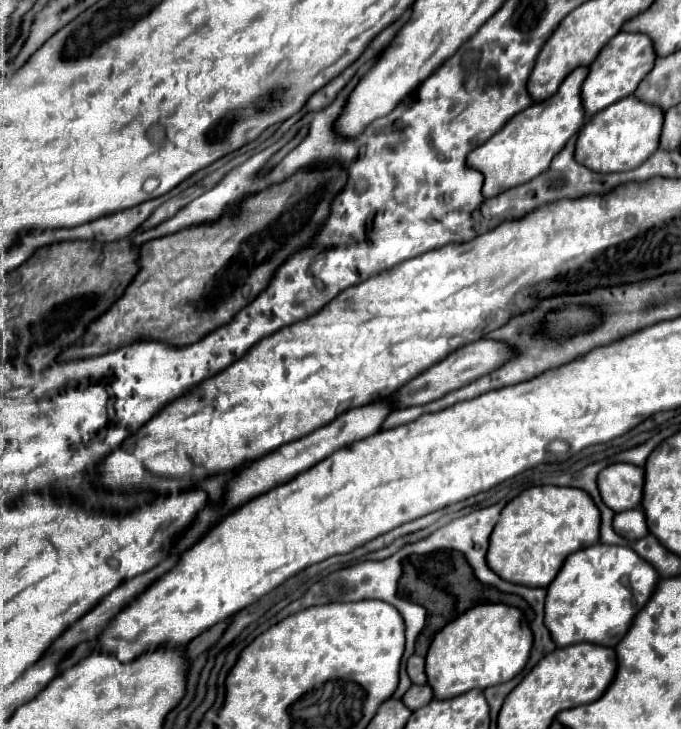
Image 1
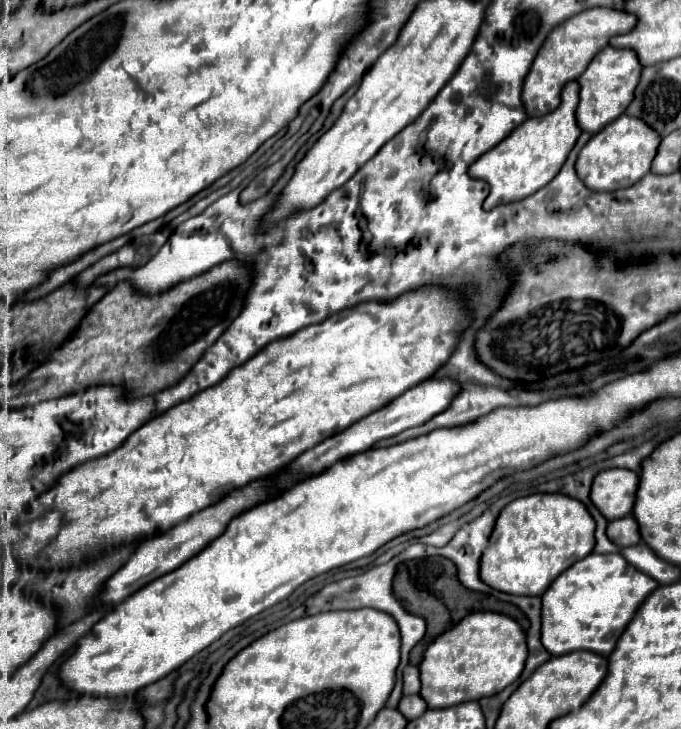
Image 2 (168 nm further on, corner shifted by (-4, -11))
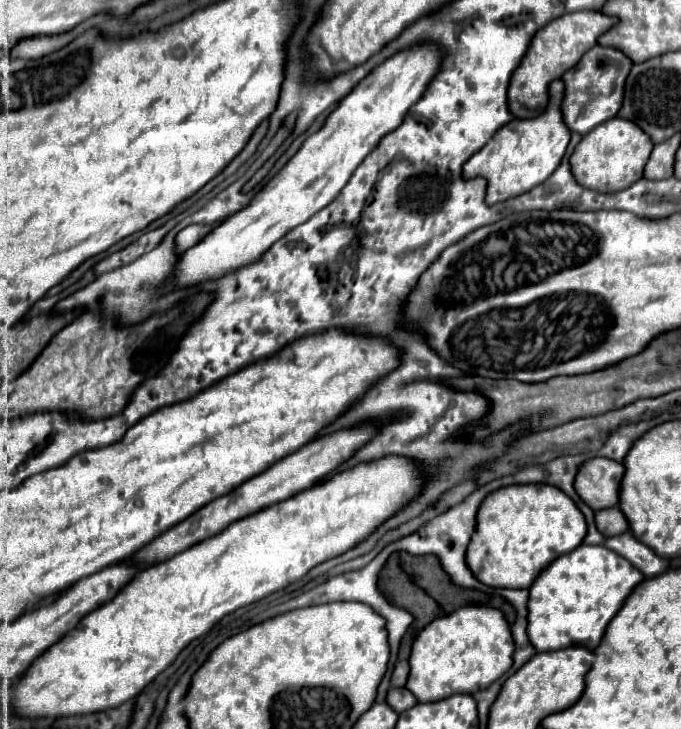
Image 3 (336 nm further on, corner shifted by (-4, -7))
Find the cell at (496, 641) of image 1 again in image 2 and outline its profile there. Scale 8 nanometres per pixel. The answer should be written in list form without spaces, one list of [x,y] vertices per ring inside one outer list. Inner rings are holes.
[[[471,612],[459,624],[439,634],[423,652],[419,694],[429,708],[449,708],[461,702],[481,700],[515,682],[525,658],[525,634],[515,620],[497,612]]]

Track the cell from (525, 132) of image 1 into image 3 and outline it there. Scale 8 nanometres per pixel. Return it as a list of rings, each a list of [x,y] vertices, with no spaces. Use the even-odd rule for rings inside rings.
[[[553,80],[549,86],[549,104],[541,116],[511,120],[509,124],[499,128],[493,140],[487,142],[477,154],[473,154],[469,162],[463,166],[463,178],[483,176],[489,182],[485,196],[485,202],[489,206],[529,192],[555,172],[561,158],[565,156],[571,138],[571,132],[567,132],[567,126],[563,124],[563,112],[559,112],[561,102],[563,80]]]

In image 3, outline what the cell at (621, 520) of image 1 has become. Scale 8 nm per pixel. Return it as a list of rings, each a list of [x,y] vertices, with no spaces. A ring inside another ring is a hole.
[[[607,508],[607,510],[595,512],[595,522],[597,522],[599,532],[603,532],[605,538],[617,536],[629,530],[627,518],[623,518],[623,512],[619,508]]]

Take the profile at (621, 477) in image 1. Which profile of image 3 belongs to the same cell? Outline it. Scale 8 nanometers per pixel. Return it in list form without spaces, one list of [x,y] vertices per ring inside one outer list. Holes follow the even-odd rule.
[[[591,458],[587,460],[575,478],[575,490],[585,504],[593,510],[613,508],[619,504],[621,480],[625,474],[625,466],[607,458]]]

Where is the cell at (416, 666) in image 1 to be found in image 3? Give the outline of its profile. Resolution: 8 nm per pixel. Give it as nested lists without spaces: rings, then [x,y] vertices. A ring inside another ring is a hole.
[[[401,660],[401,662],[397,662],[397,666],[395,666],[395,670],[393,670],[393,676],[391,676],[391,686],[405,686],[405,682],[407,682],[407,676],[409,676],[409,662],[407,660]]]

